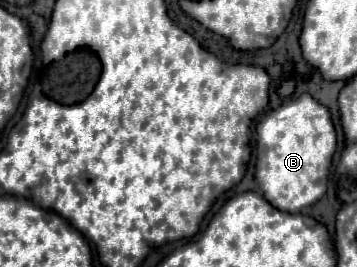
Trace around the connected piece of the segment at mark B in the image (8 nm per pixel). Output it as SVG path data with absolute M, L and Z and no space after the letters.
M302 93L270 111L256 125L256 133L256 181L264 197L280 211L290 213L298 213L302 207L316 203L326 193L332 155L336 151L336 129L330 109L318 103L310 93Z

